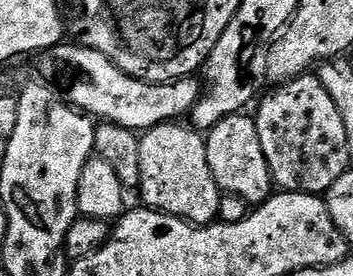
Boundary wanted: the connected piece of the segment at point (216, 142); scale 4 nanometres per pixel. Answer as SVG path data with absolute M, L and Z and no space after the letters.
M235 113L219 121L206 133L206 159L210 159L210 175L218 183L221 194L238 195L250 207L267 201L274 193L274 182L266 156L258 139L258 127L251 116Z

